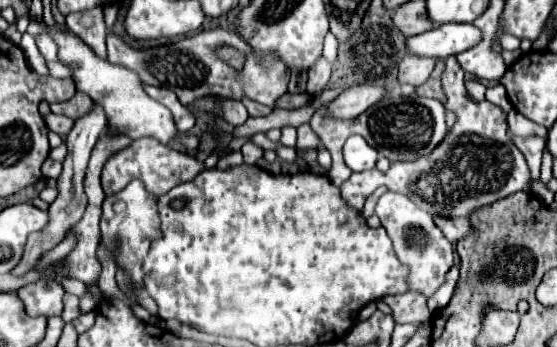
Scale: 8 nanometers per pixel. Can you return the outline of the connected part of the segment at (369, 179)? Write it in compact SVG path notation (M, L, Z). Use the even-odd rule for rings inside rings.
M449 56L445 62L447 62L447 68L443 72L443 86L447 96L445 106L457 114L453 130L445 136L445 140L439 144L439 148L435 148L435 152L429 158L421 158L409 164L393 162L385 174L379 172L377 168L365 172L353 172L351 178L341 184L341 196L345 198L347 204L353 204L353 208L361 210L367 196L379 186L385 186L391 192L407 194L419 208L427 210L429 214L469 216L469 212L475 208L475 174L485 174L485 190L491 200L499 200L503 196L519 192L527 184L529 168L523 154L517 150L517 146L511 142L507 134L505 112L487 100L479 104L473 102L467 96L463 84L463 70L459 68L457 58ZM471 136L483 136L485 144L481 146L473 144Z

